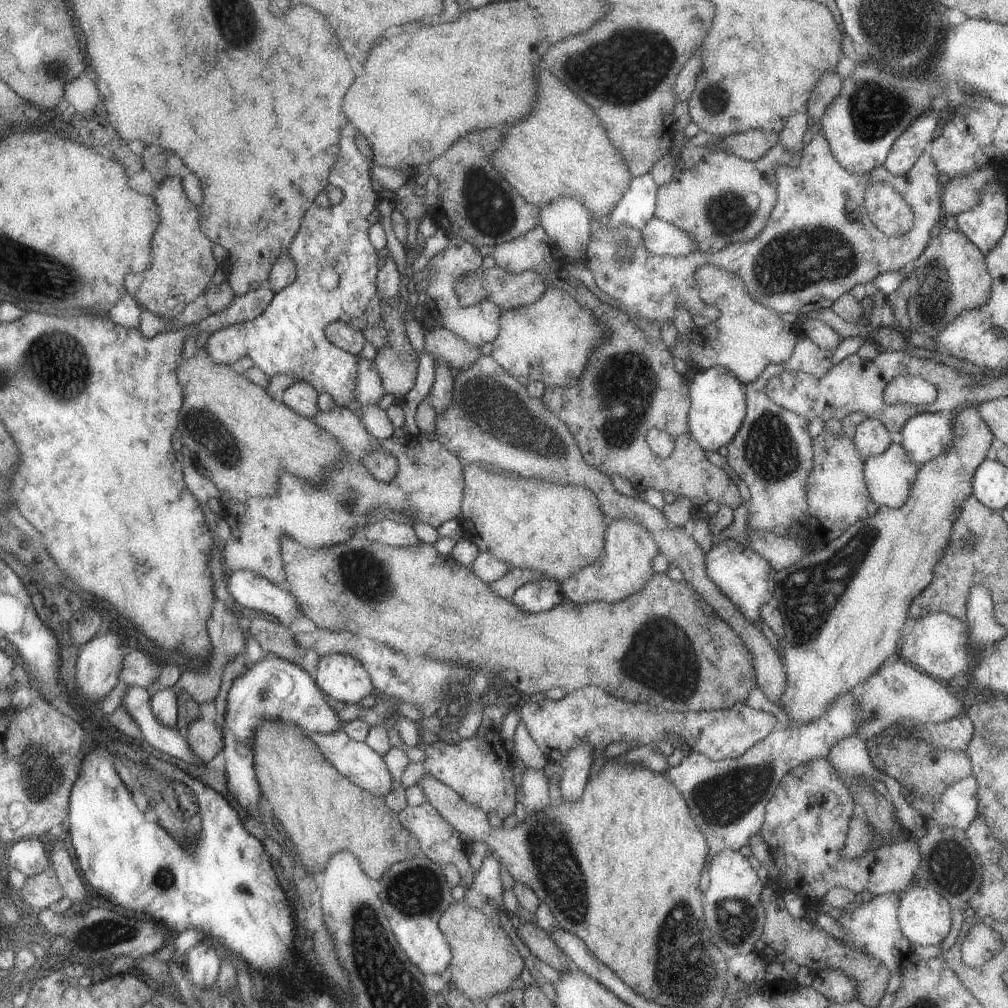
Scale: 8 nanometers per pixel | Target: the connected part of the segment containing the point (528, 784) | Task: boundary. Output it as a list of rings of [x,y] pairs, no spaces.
[[[525,769],[522,774],[521,789],[524,794],[522,805],[527,813],[537,814],[549,805],[547,780],[542,769]]]

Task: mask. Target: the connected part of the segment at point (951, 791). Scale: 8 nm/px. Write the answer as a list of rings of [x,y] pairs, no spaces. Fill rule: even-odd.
[[[972,775],[946,785],[937,801],[923,801],[916,793],[901,789],[901,795],[923,819],[932,818],[939,825],[967,831],[969,823],[978,816],[976,790],[977,781]]]

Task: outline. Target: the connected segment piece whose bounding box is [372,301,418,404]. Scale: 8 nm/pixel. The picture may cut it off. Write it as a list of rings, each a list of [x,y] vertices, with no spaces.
[[[381,301],[380,303],[380,320],[381,325],[387,331],[387,342],[382,349],[377,350],[373,364],[375,364],[379,373],[381,384],[385,395],[395,397],[395,404],[403,404],[404,396],[413,387],[415,380],[418,357],[411,349],[402,324],[405,318],[396,310],[396,305],[392,301]]]

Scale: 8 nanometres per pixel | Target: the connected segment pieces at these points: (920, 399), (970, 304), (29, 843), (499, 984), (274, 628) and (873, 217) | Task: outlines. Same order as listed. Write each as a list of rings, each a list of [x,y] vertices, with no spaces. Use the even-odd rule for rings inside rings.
[[[899,375],[887,383],[882,392],[882,399],[887,404],[926,405],[934,401],[936,393],[934,386],[922,378]]]
[[[942,223],[939,229],[939,235],[911,262],[905,281],[910,330],[931,338],[962,312],[984,305],[991,294],[984,254],[962,232],[948,230]]]
[[[29,837],[15,841],[7,852],[7,869],[22,872],[26,878],[40,873],[50,864],[46,838]]]
[[[464,900],[453,901],[440,916],[439,930],[450,946],[450,961],[447,967],[450,982],[464,997],[481,999],[504,993],[519,977],[524,968],[521,955],[507,933],[477,909],[469,908]]]
[[[253,618],[246,620],[245,626],[266,654],[289,660],[293,652],[299,649],[293,640],[292,632],[281,624],[263,618]]]
[[[869,183],[863,190],[863,208],[869,220],[888,237],[899,237],[913,225],[909,204],[887,183]]]

